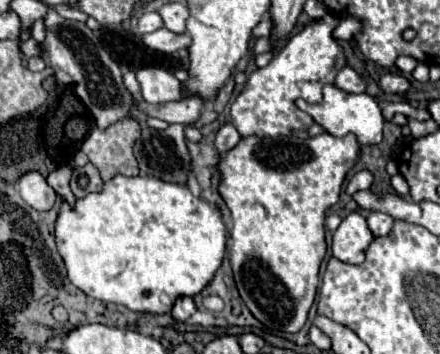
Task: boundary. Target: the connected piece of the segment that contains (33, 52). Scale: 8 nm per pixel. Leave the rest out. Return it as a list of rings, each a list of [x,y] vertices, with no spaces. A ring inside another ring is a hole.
[[[33,36],[27,38],[27,40],[17,40],[17,44],[19,44],[19,50],[21,50],[27,58],[41,54],[41,44],[39,44]]]

